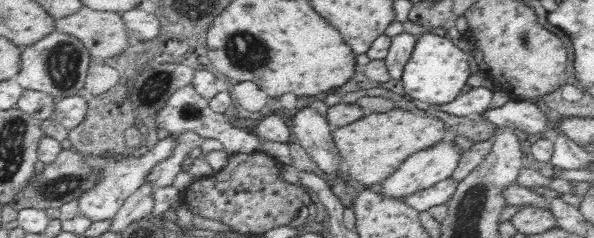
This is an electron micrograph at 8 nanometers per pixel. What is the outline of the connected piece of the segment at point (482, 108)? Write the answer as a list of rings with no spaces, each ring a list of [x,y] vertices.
[[[473,88],[472,90],[462,93],[452,102],[440,106],[429,106],[425,108],[427,111],[431,109],[440,110],[452,114],[452,116],[464,117],[470,115],[484,115],[490,109],[493,93],[486,88]]]

